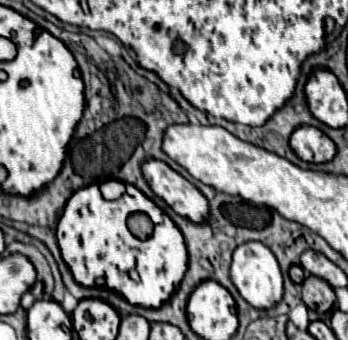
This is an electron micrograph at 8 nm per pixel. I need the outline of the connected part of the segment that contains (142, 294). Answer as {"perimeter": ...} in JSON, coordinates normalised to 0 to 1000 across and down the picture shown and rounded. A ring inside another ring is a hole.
{"perimeter":[[[276,541],[213,565],[167,647],[161,694],[178,759],[224,835],[276,841],[276,829],[293,824],[299,841],[345,859],[374,894],[420,906],[466,900],[506,859],[540,788],[540,741],[511,665],[379,541],[362,541],[362,565],[322,594],[293,582]],[[385,624],[414,624],[443,653],[443,682],[420,706],[379,694],[362,665],[362,641]]]}

